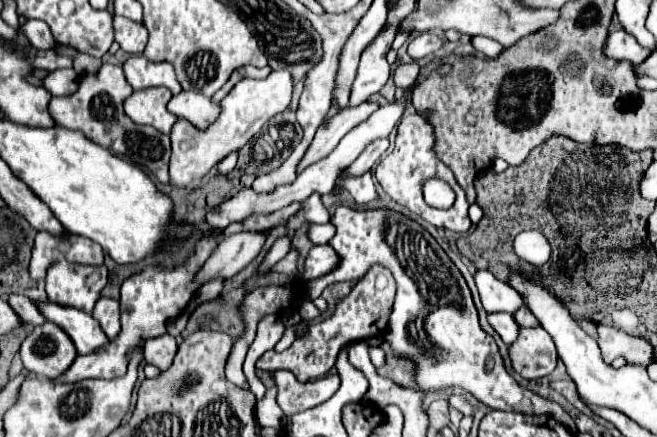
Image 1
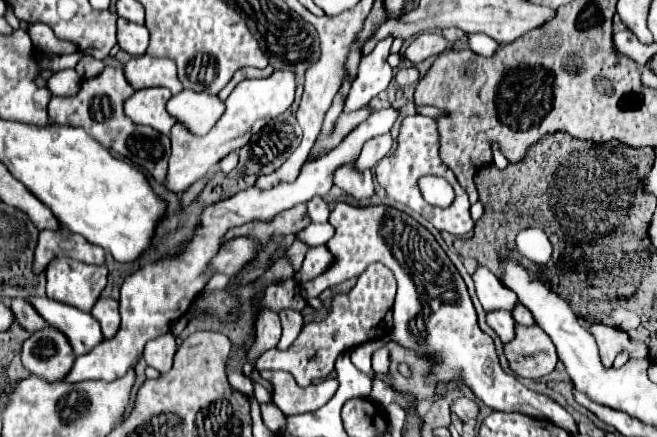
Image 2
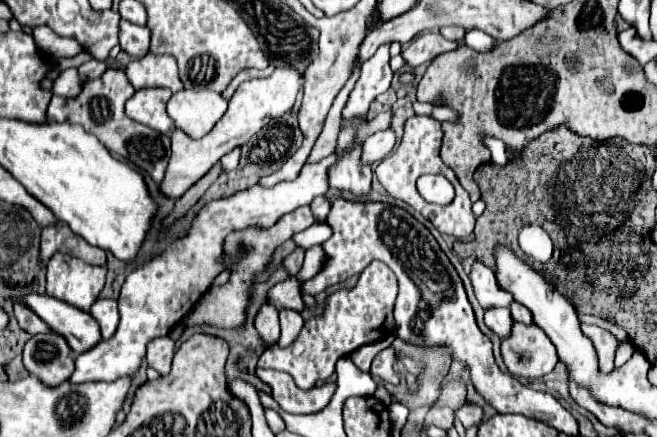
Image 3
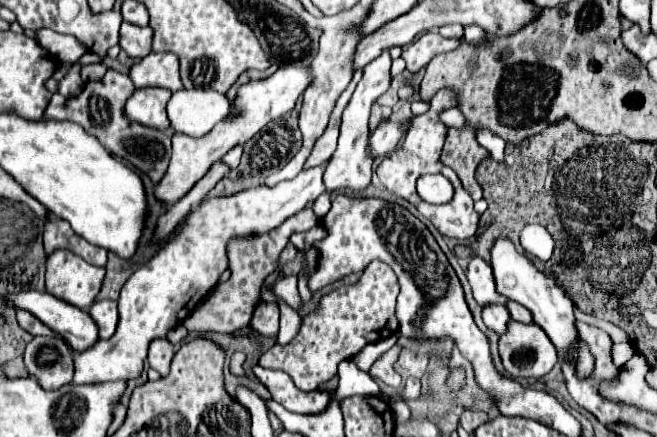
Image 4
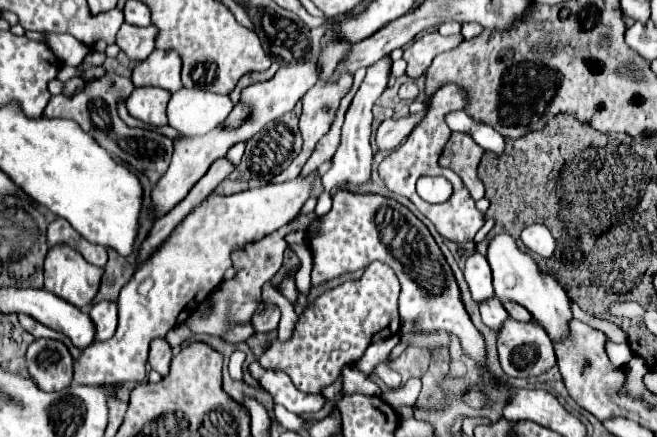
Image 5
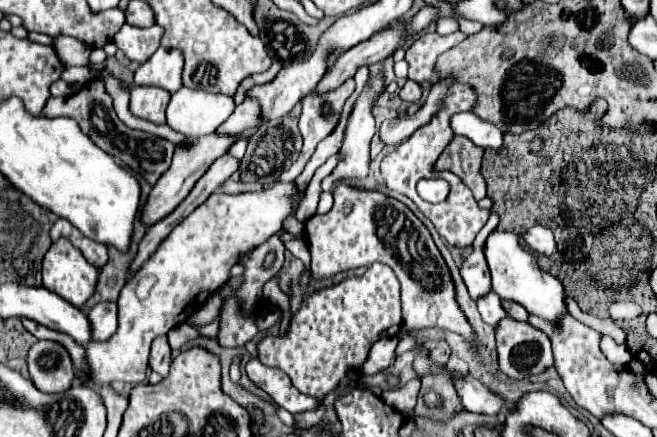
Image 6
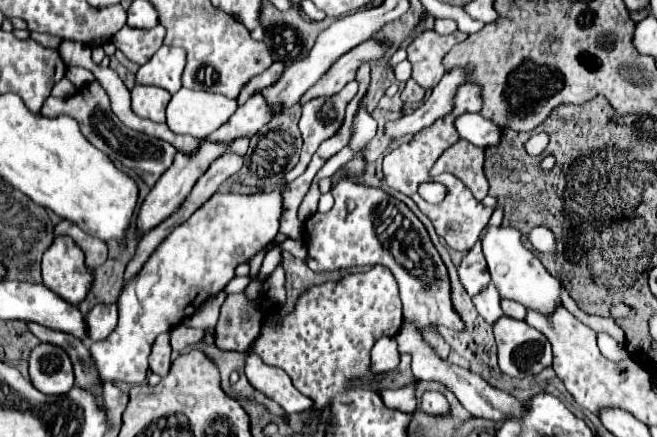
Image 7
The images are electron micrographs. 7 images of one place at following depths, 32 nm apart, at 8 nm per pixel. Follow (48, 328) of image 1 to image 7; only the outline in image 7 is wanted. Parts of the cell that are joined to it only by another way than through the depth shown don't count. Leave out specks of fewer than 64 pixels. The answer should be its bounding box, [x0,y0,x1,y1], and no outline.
[30,344,74,394]

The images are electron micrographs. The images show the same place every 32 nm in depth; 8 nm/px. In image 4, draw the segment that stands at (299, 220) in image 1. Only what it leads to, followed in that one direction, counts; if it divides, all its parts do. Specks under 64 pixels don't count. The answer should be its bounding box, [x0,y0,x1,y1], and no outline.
[314,192,330,220]

